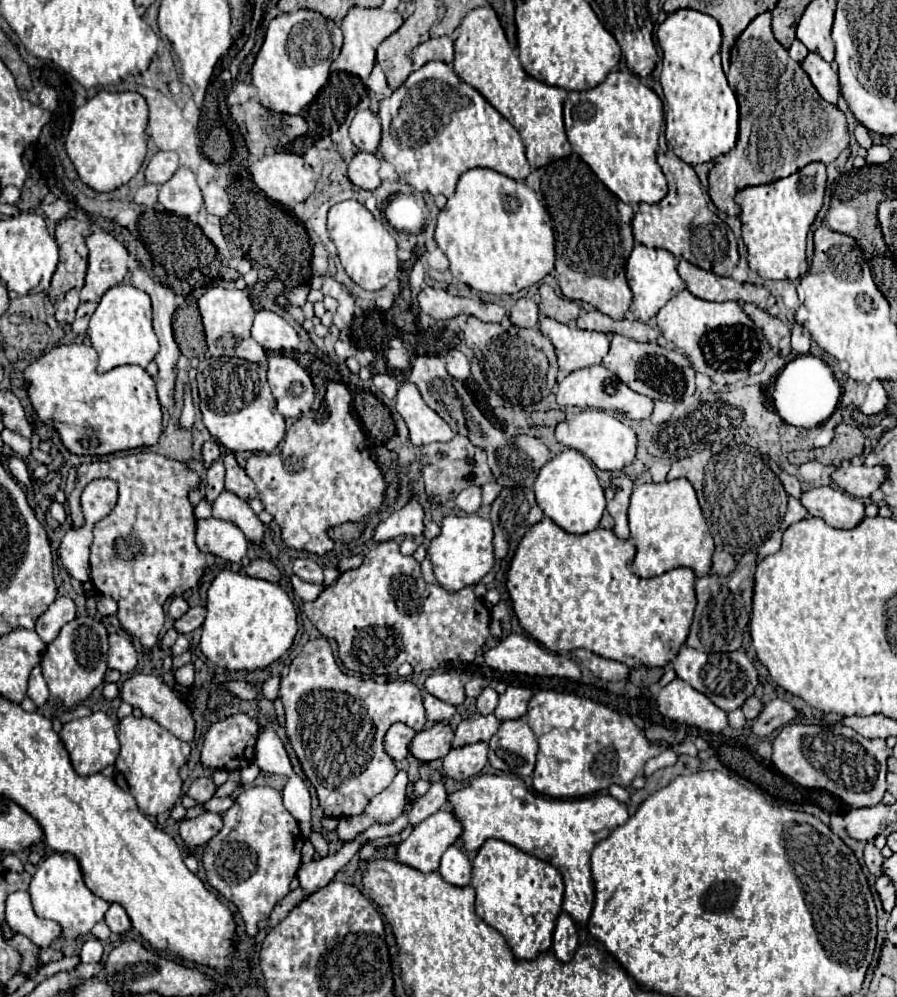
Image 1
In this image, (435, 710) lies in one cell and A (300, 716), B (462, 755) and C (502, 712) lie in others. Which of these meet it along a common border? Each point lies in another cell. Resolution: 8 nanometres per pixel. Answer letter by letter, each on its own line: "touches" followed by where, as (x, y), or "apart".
A: touches (424, 708)
B: apart
C: apart

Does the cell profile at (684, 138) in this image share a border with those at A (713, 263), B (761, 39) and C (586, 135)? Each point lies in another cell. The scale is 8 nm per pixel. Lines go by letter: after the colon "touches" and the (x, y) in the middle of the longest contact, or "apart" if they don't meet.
A: touches (681, 159)
B: touches (734, 93)
C: touches (663, 112)

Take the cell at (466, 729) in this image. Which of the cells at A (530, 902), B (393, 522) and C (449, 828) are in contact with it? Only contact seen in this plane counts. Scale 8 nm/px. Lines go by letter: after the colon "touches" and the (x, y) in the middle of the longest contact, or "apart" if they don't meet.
A: apart
B: apart
C: apart

